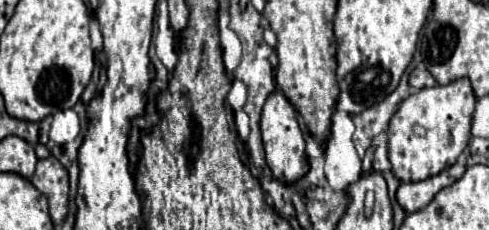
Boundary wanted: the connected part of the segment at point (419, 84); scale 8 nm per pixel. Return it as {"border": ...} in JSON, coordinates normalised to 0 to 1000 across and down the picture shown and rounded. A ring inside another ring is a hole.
{"border":[[[849,296],[840,322],[836,322],[836,365],[853,391],[861,383],[877,383],[877,374],[890,374],[890,339],[869,304],[869,296]]]}

